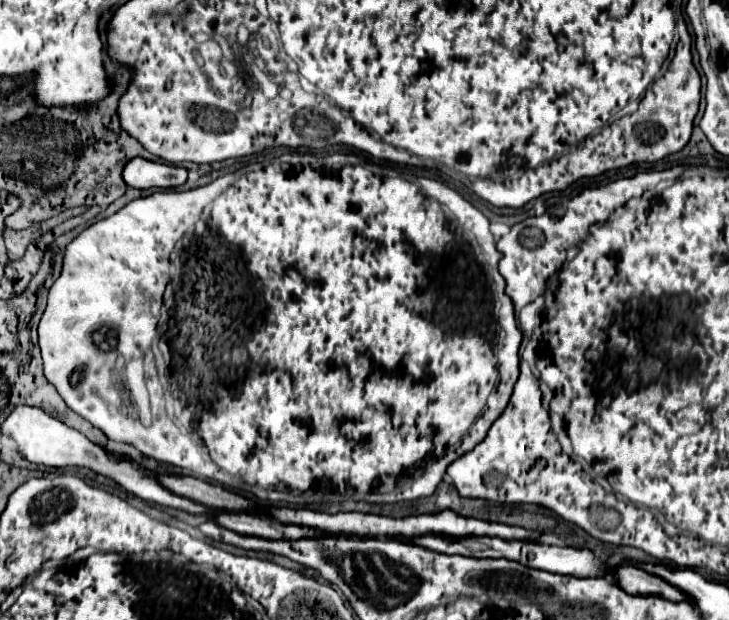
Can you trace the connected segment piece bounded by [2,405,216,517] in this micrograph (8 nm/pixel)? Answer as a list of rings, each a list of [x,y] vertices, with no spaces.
[[[20,405],[12,411],[12,415],[2,423],[2,433],[10,435],[16,443],[20,453],[30,461],[30,463],[40,463],[40,465],[48,465],[48,467],[88,467],[100,475],[112,477],[118,485],[122,485],[126,491],[138,495],[144,501],[156,501],[168,507],[176,507],[176,509],[184,509],[192,515],[206,515],[206,517],[214,517],[214,509],[196,503],[188,497],[176,495],[170,489],[162,487],[154,477],[148,477],[146,473],[138,471],[130,461],[118,459],[116,455],[110,455],[106,449],[102,449],[100,445],[94,445],[92,441],[88,441],[82,433],[78,433],[76,429],[70,429],[68,425],[64,425],[62,421],[50,417],[48,413],[44,413],[38,407],[28,407],[28,405]]]

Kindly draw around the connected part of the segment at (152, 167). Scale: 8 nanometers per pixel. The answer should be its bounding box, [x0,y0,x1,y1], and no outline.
[124,159,188,189]

